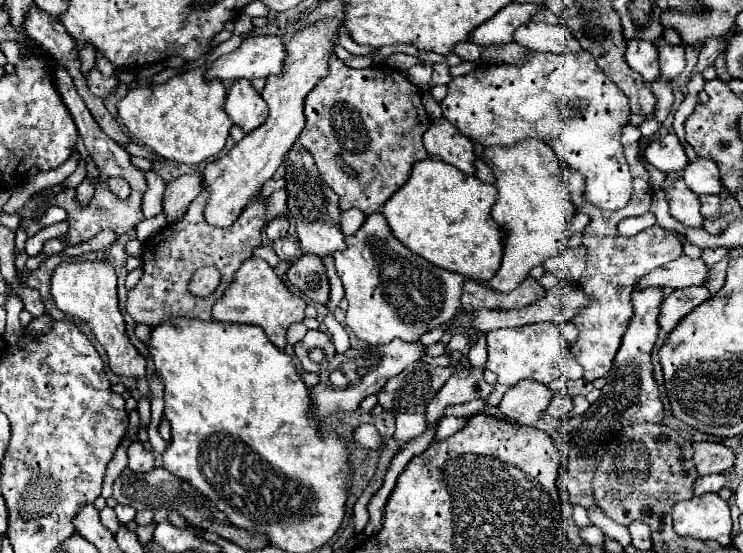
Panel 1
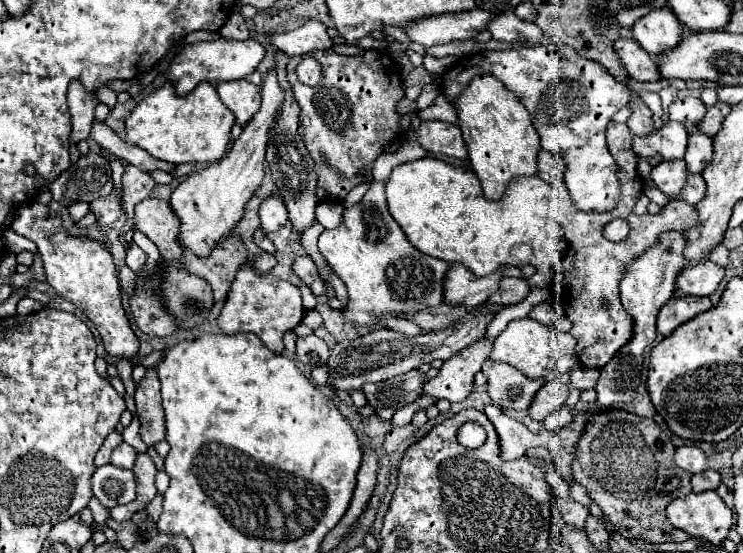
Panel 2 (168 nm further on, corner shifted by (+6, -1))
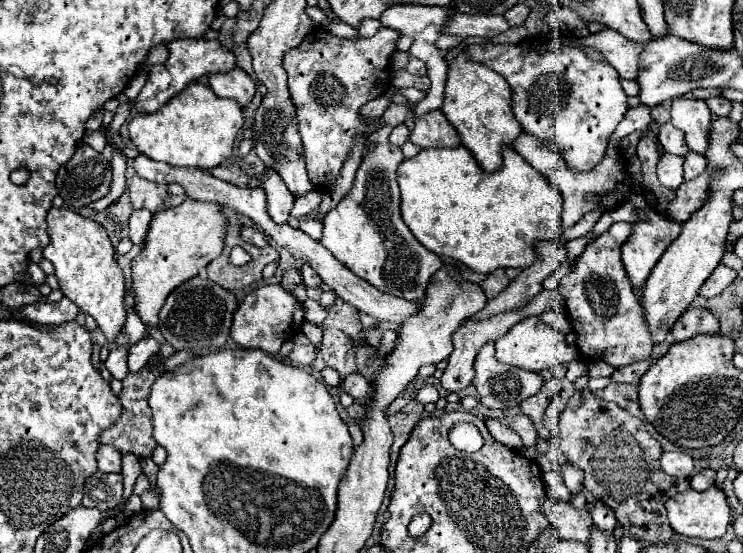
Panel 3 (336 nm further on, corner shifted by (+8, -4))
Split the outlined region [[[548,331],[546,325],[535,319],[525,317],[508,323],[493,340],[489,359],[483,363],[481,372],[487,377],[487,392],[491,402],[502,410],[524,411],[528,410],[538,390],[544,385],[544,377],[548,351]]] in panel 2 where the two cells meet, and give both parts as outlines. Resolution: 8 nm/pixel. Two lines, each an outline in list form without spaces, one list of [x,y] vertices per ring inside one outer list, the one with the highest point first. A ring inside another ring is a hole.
[[[525,317],[508,323],[493,340],[490,361],[512,365],[529,379],[544,377],[548,351],[548,331],[546,325]]]
[[[490,358],[483,363],[482,373],[487,377],[487,392],[491,402],[502,410],[528,410],[544,379],[529,379],[512,365],[496,363]]]

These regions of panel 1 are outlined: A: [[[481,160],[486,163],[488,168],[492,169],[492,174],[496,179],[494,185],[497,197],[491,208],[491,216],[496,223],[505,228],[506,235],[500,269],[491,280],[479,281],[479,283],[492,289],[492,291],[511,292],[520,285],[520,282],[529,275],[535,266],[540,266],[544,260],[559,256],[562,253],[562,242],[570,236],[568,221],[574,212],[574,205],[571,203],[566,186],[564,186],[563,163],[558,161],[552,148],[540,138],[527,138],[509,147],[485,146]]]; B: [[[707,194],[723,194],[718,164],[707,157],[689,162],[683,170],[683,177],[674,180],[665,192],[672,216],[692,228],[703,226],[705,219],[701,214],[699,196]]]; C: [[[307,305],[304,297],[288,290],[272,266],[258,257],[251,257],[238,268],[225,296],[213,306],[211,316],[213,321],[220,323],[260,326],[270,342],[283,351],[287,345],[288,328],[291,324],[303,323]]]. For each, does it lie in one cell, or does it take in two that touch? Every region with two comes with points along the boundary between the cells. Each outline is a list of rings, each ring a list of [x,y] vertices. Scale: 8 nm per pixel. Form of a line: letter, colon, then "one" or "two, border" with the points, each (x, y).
A: one
B: two, border (683, 177), (683, 181), (699, 195)
C: one

